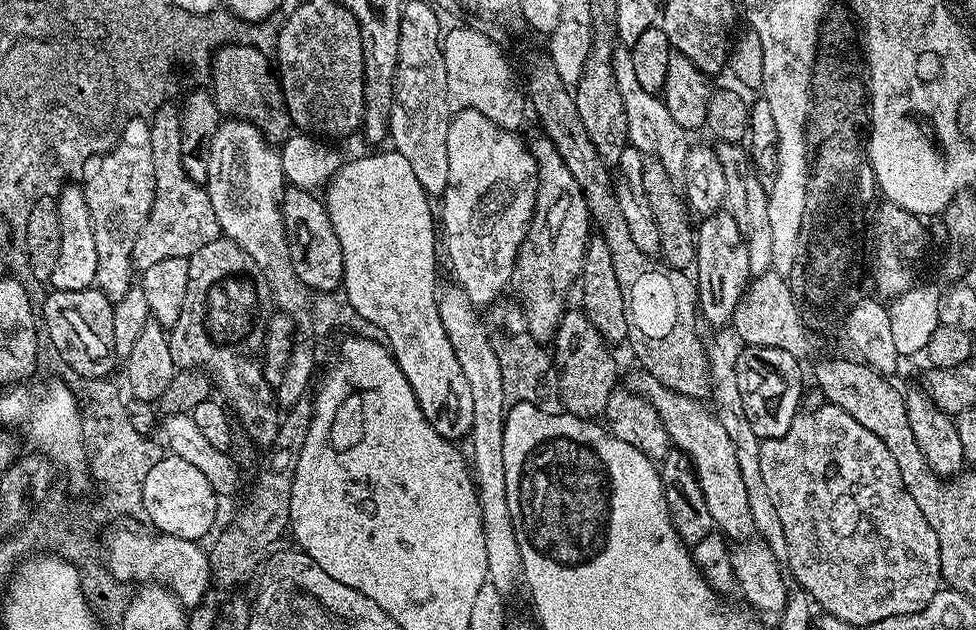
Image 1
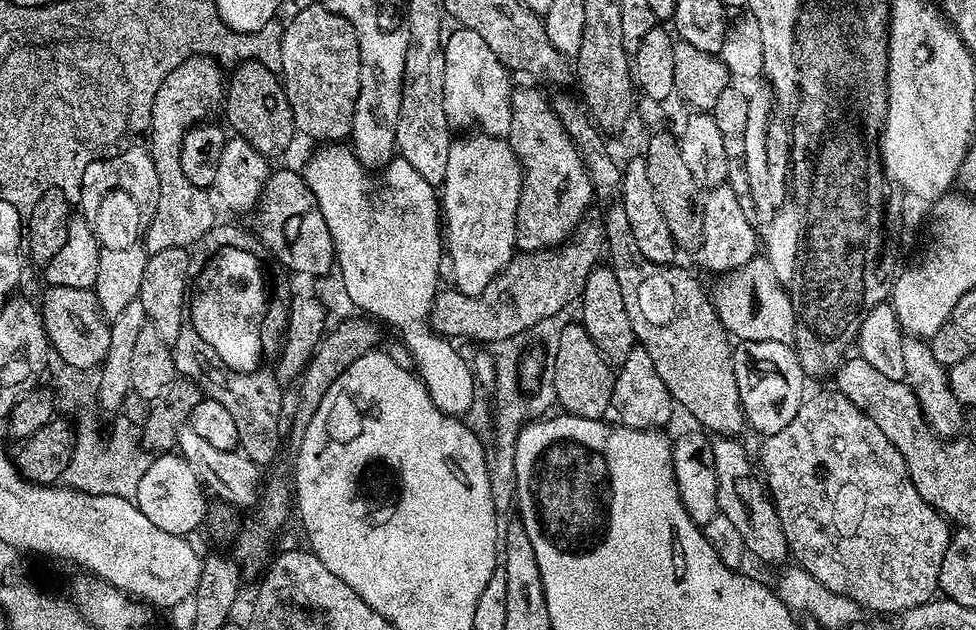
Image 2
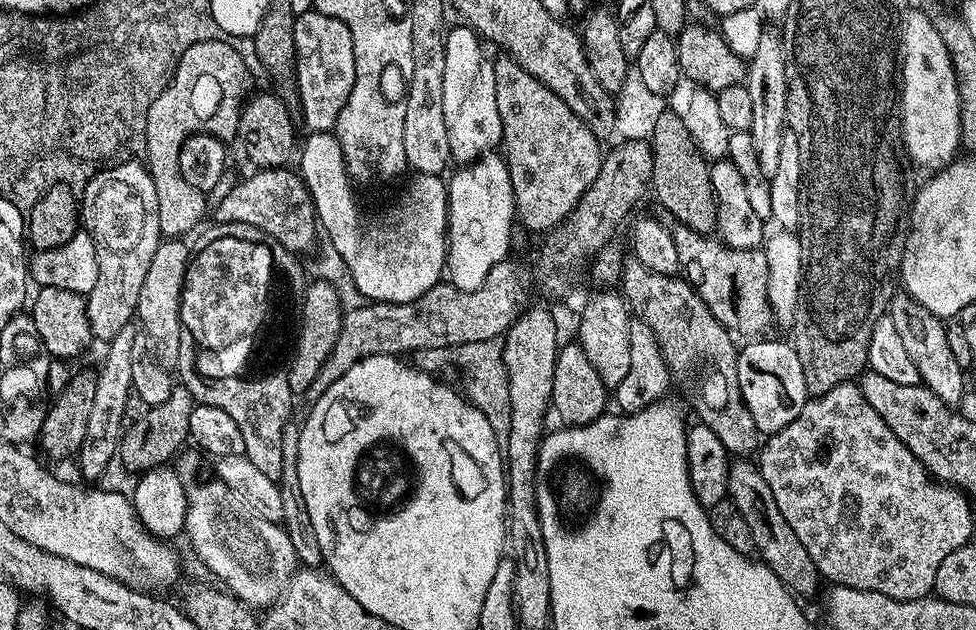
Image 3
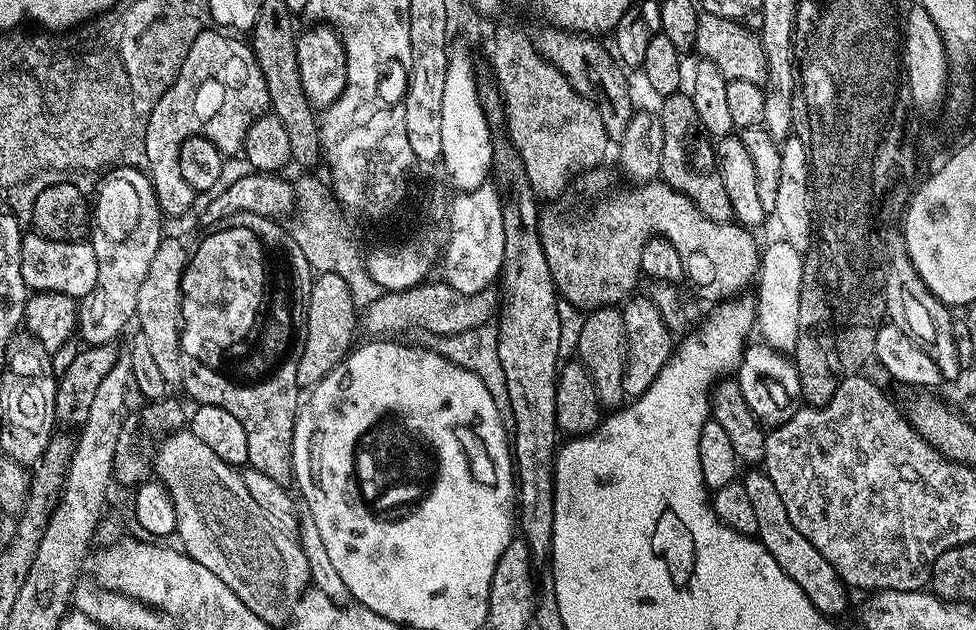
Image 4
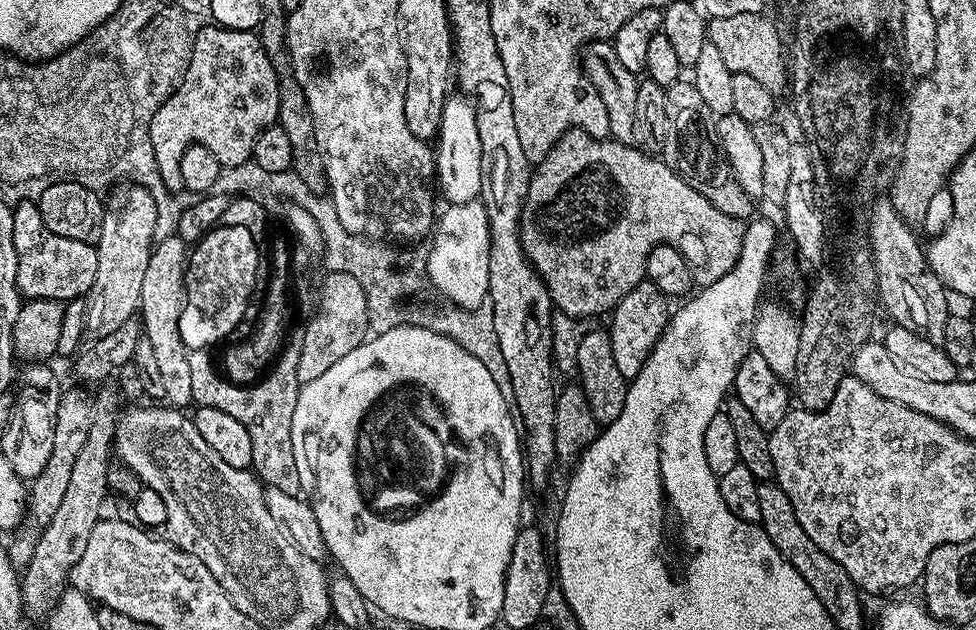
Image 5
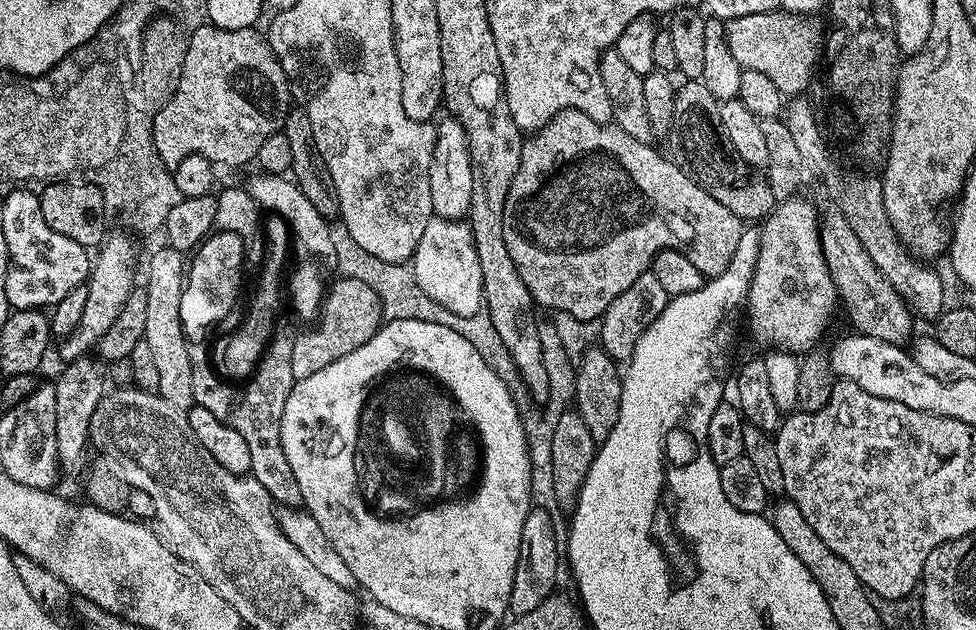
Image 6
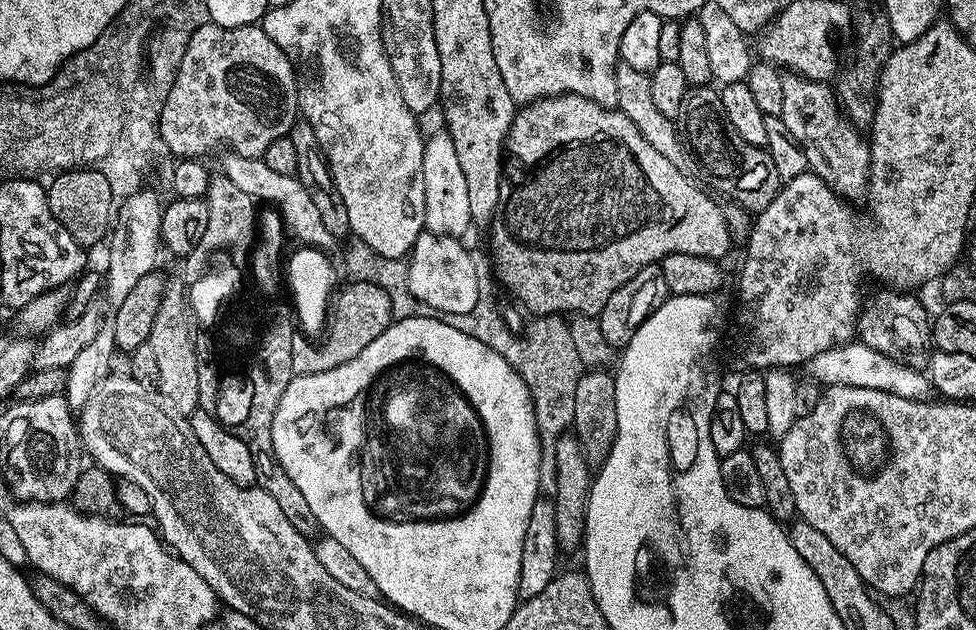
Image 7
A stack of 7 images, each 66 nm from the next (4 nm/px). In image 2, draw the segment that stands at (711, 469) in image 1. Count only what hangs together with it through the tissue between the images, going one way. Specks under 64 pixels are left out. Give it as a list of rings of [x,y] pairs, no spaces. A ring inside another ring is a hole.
[[[716,438],[712,440],[714,454],[714,470],[718,478],[716,493],[718,494],[718,512],[736,527],[742,534],[745,549],[752,552],[764,564],[783,565],[789,559],[790,551],[786,534],[782,530],[780,520],[776,517],[776,508],[766,495],[765,485],[758,475],[754,462],[748,458],[748,452],[736,438]]]

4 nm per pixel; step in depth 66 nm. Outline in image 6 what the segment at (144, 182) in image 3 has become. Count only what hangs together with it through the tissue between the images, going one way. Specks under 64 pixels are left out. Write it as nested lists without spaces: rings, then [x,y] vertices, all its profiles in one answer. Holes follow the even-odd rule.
[[[109,235],[98,249],[94,267],[86,281],[88,286],[86,306],[83,307],[81,324],[69,336],[59,341],[60,356],[64,362],[69,362],[91,353],[96,344],[114,326],[114,318],[118,318],[122,306],[126,306],[126,298],[134,291],[132,284],[132,267],[136,264],[136,252],[132,249],[132,240],[128,236]]]

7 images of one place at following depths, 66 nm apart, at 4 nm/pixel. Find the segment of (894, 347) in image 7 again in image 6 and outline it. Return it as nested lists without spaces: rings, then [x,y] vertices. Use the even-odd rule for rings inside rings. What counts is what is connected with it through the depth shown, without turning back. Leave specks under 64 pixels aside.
[[[825,203],[822,208],[828,220],[819,217],[820,248],[828,248],[828,256],[824,259],[830,270],[833,282],[836,283],[836,295],[839,303],[848,307],[848,316],[857,333],[870,338],[880,338],[882,342],[907,345],[913,339],[912,320],[914,313],[901,300],[898,293],[890,286],[890,282],[883,276],[873,263],[869,263],[868,256],[861,251],[860,244],[853,239],[848,231],[843,212],[836,212],[836,206]]]

